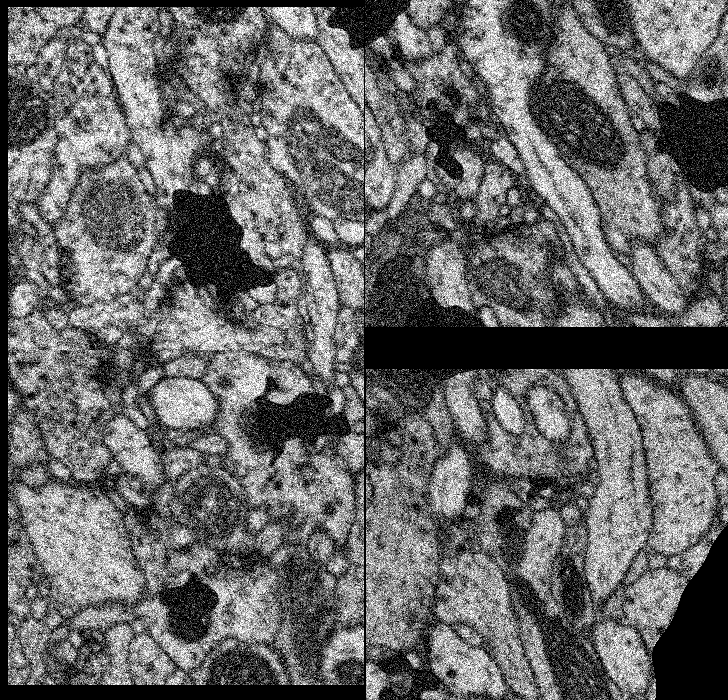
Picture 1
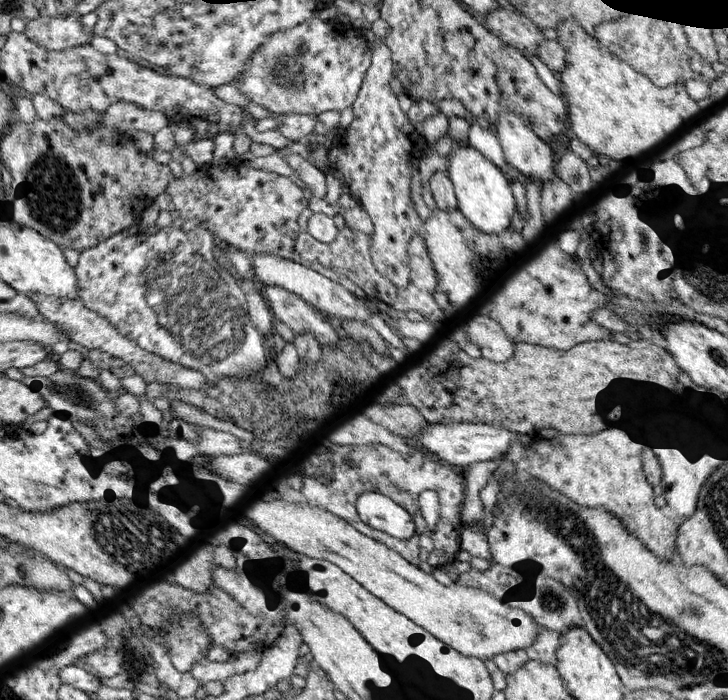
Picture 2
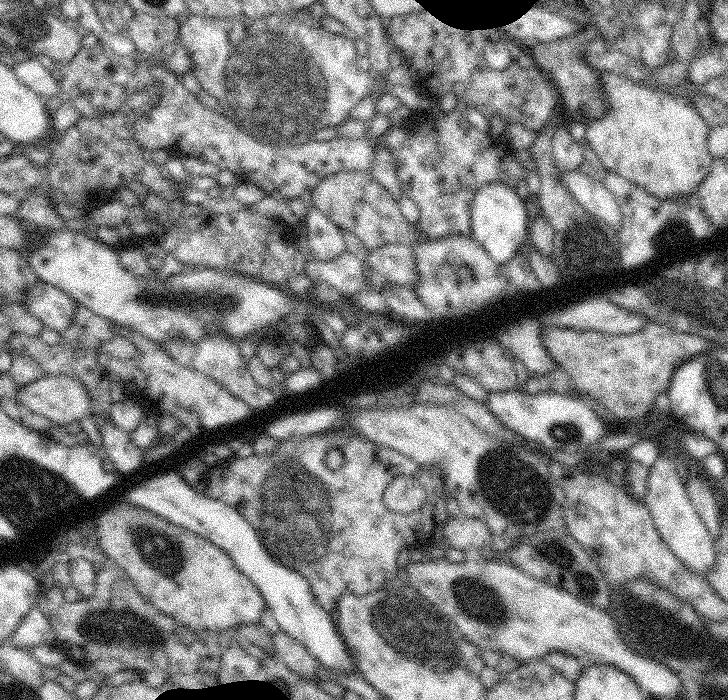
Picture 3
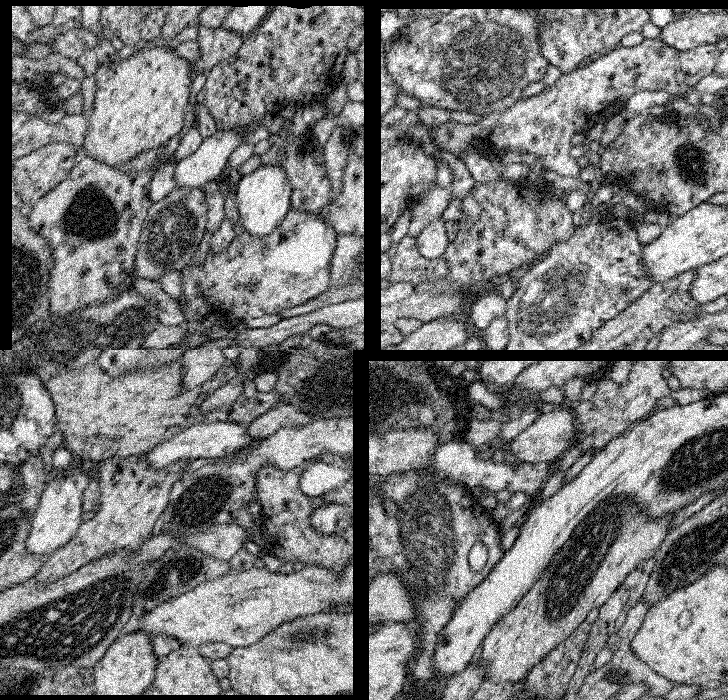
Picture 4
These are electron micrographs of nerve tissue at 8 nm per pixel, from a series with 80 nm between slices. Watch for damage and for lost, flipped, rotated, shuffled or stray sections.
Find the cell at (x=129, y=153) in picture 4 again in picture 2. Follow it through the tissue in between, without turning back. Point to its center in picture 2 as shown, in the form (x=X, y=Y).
(x=617, y=111)

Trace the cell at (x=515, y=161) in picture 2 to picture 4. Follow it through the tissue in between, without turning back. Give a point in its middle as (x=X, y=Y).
(x=208, y=162)

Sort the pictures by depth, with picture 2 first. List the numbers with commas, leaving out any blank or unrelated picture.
2, 1, 4, 3

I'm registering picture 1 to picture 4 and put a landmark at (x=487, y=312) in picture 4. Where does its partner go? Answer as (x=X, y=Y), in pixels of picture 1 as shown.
(x=336, y=243)

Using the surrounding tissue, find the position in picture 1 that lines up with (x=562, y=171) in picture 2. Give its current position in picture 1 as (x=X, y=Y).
(x=137, y=474)

